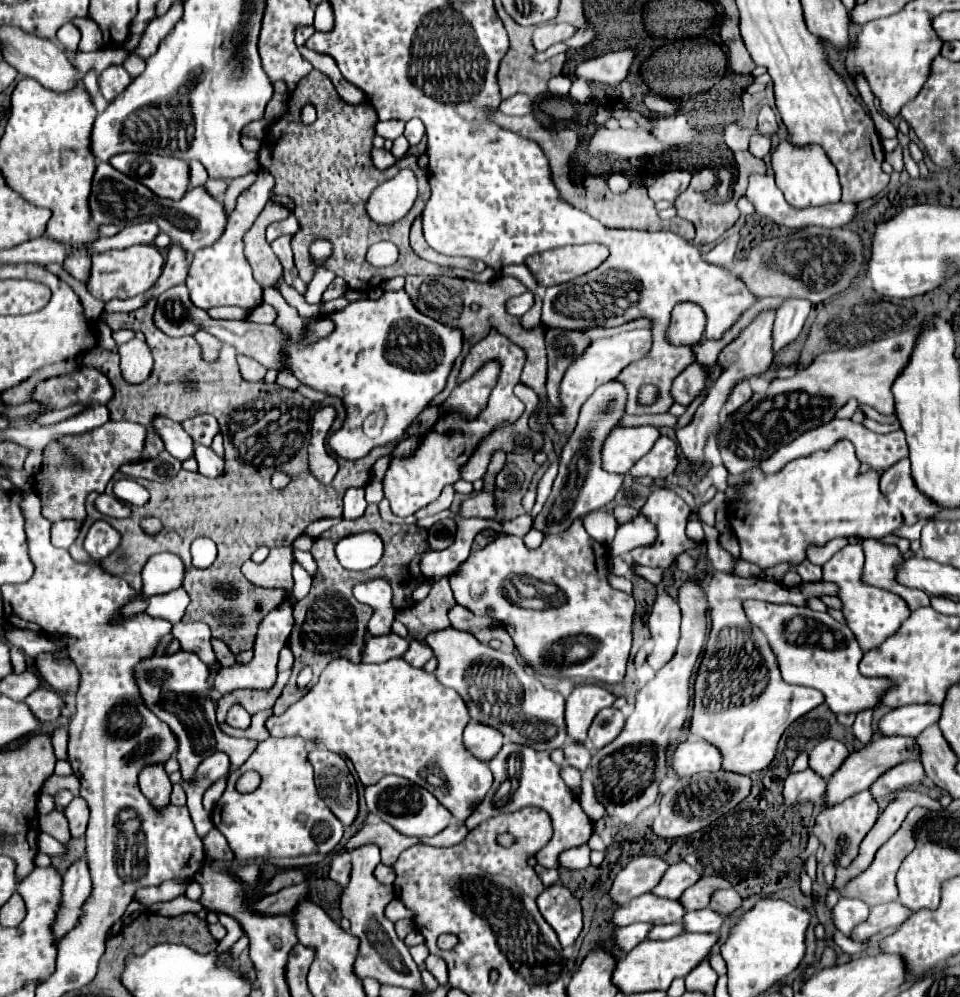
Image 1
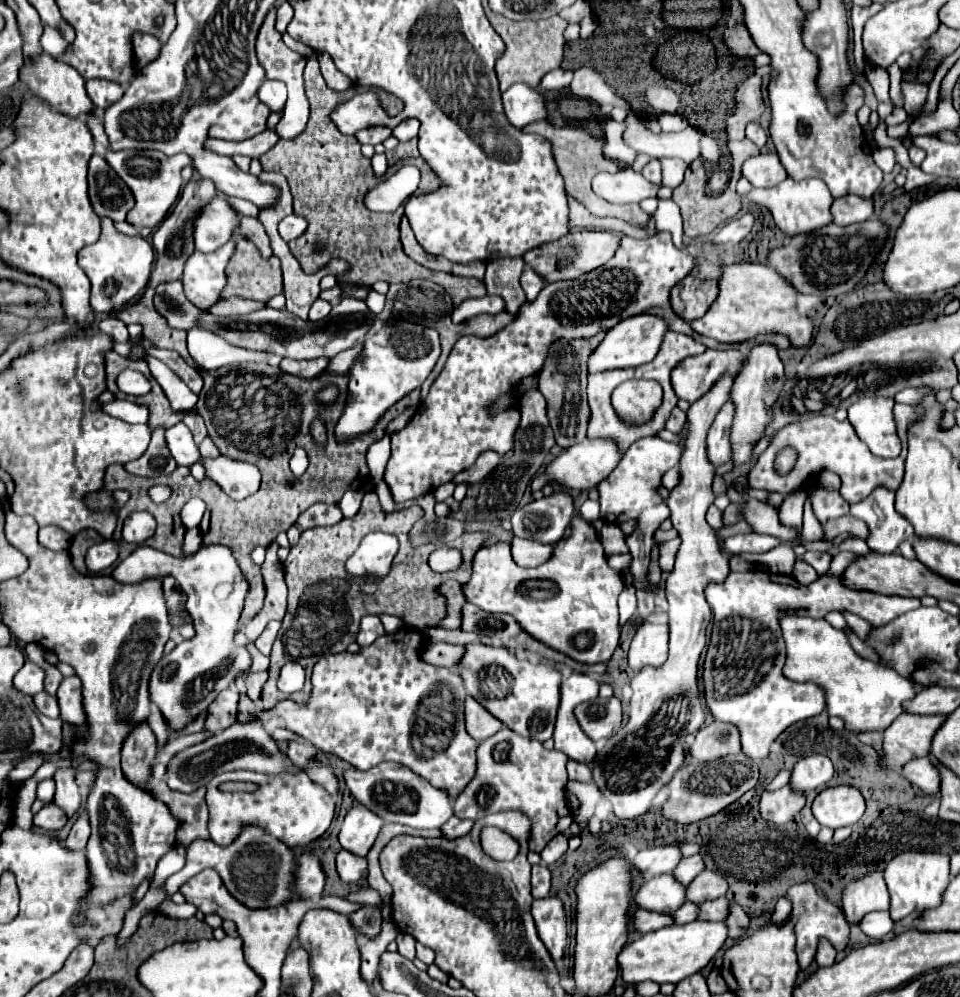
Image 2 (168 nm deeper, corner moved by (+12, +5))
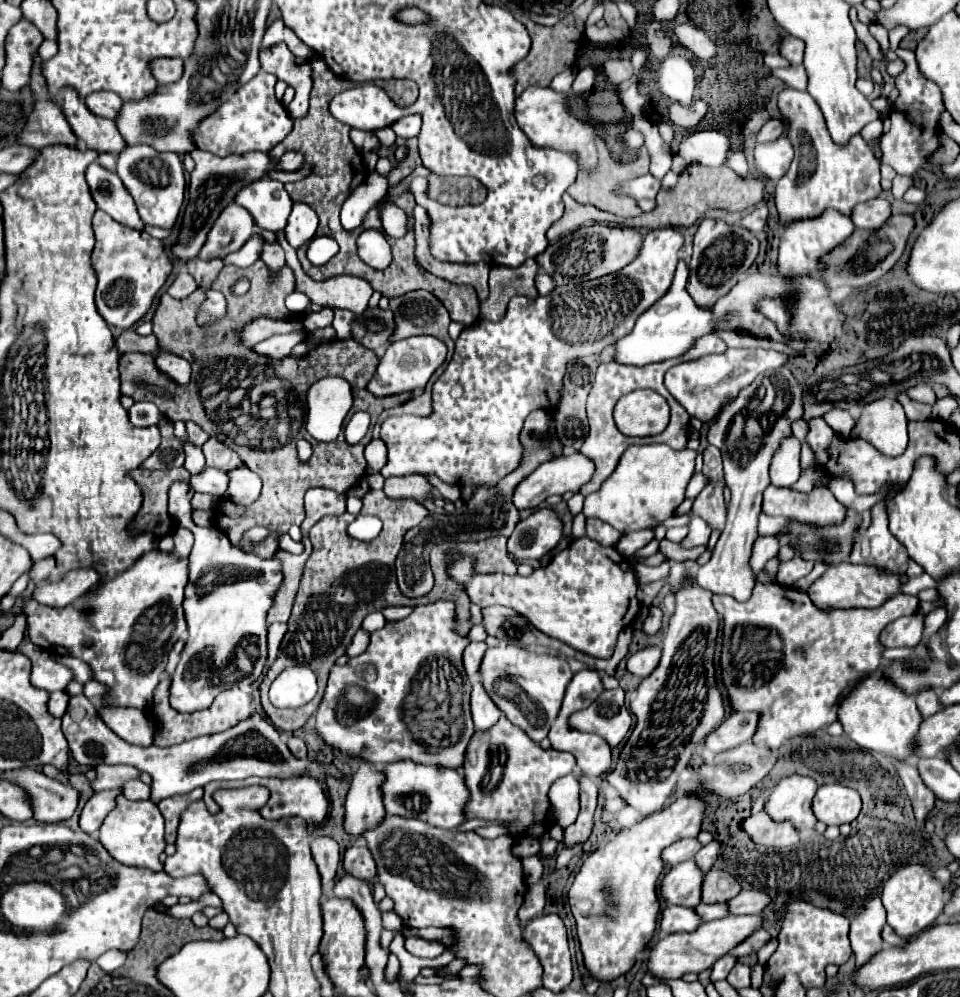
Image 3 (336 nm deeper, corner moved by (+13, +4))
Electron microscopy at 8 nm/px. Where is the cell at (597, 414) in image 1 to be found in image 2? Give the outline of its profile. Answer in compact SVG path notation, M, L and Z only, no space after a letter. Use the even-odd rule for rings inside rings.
M555 491L549 497L531 501L521 511L515 511L511 517L513 533L539 543L555 543L563 537L573 509L573 497L567 491Z

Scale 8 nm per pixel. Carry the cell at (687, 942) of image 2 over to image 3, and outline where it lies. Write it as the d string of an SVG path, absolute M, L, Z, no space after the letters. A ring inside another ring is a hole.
M730 914L722 920L712 920L704 922L696 932L678 932L678 934L668 934L666 938L658 940L656 946L650 952L648 958L648 968L650 972L660 980L660 978L682 978L686 972L704 972L712 968L712 964L726 956L732 948L736 948L740 942L744 942L752 932L756 932L762 926L764 918L762 916L736 916Z

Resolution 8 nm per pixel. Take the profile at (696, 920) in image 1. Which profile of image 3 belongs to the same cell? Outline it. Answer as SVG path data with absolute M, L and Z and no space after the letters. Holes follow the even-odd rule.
M742 890L736 898L728 902L728 906L732 908L732 914L760 914L770 904L770 900L772 898L766 892Z

